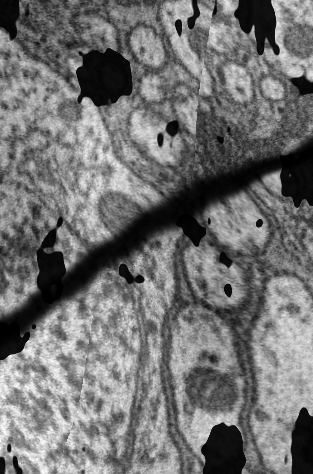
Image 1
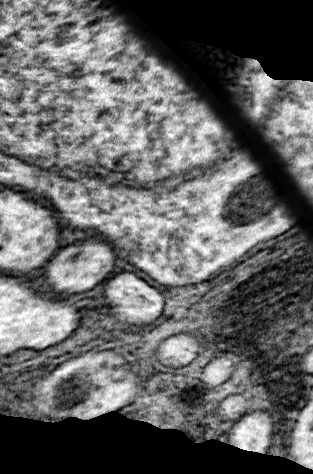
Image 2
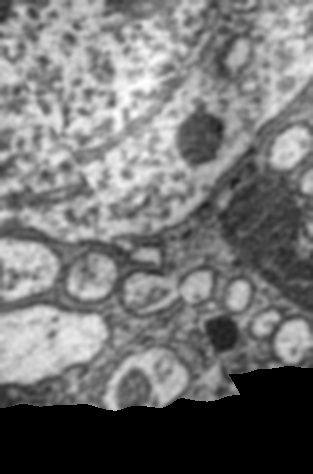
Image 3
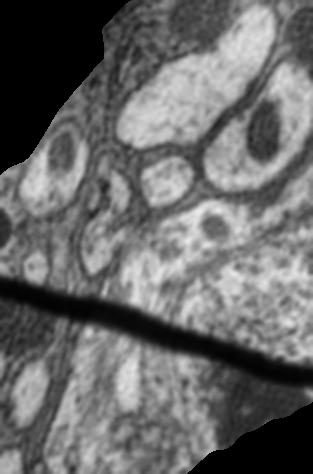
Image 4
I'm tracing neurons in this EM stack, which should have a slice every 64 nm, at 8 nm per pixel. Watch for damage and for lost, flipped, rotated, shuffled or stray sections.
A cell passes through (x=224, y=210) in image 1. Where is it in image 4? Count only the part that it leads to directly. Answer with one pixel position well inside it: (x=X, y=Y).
(x=117, y=193)

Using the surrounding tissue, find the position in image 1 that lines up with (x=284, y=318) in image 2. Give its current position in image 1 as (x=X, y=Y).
(x=244, y=125)

